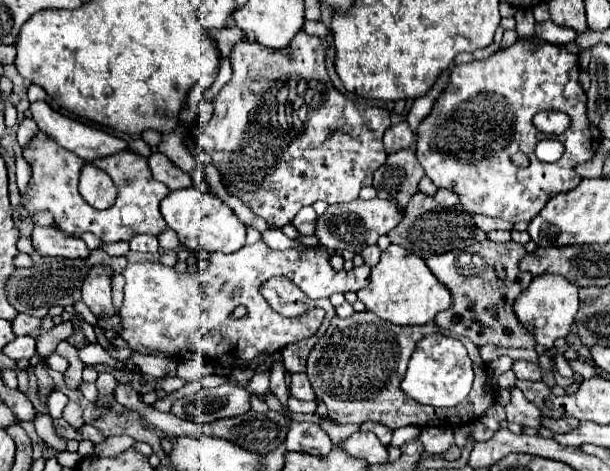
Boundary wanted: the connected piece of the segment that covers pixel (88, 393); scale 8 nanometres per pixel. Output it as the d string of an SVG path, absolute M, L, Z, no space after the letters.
M81 382L81 386L79 386L79 390L81 390L81 394L89 400L89 402L99 402L99 388L97 388L97 384L93 384L93 382Z

